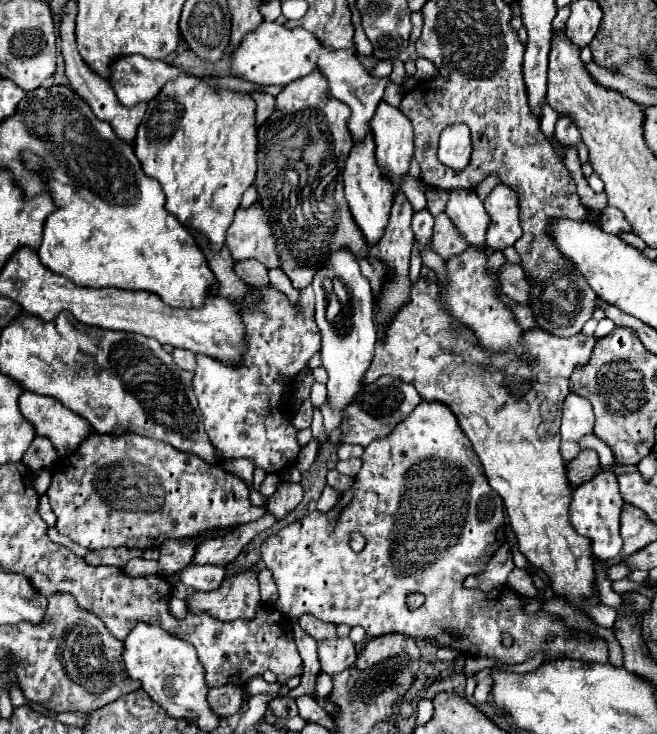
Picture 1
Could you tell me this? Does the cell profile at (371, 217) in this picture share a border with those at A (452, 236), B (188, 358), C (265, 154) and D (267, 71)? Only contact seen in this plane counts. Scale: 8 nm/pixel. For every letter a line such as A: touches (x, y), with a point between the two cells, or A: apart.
A: apart
B: apart
C: touches (344, 194)
D: touches (363, 139)

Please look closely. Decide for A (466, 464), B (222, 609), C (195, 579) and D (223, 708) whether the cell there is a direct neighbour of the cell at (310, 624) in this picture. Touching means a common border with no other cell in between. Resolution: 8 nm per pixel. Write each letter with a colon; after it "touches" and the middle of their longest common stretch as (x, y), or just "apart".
A: touches (317, 618)
B: apart
C: apart
D: apart

